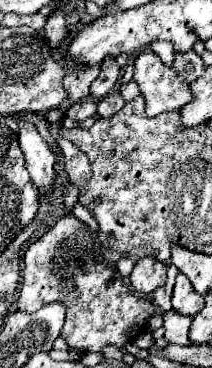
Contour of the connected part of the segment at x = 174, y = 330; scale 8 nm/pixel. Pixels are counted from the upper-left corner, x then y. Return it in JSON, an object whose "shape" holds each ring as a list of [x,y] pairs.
{"shape":[[[173,310],[163,314],[163,328],[165,328],[165,340],[171,344],[179,344],[179,346],[189,346],[189,326],[193,322],[193,318],[189,316],[181,316]]]}

